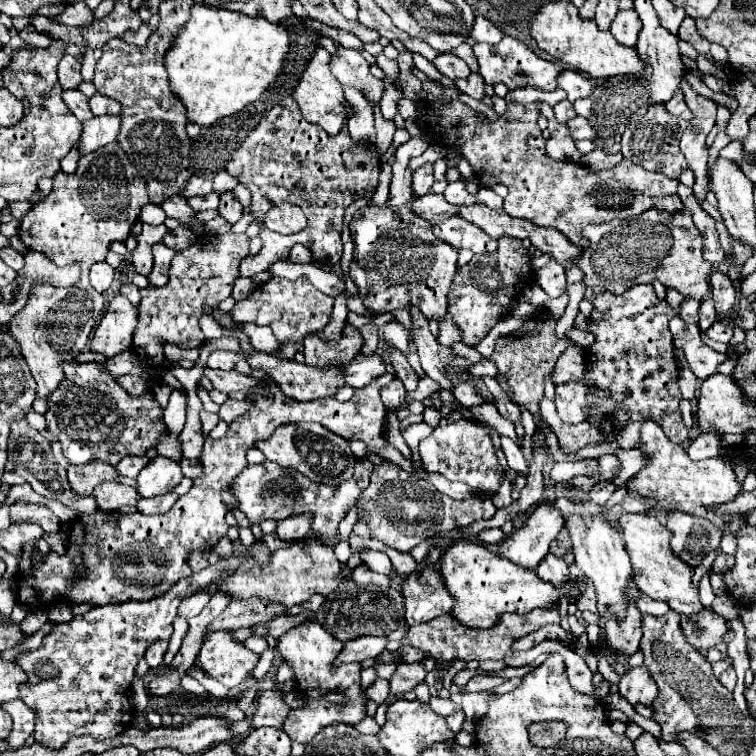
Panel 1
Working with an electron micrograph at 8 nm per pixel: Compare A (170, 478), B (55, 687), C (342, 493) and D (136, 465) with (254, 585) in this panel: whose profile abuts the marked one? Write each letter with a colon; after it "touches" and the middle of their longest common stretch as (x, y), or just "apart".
A: apart
B: touches (222, 573)
C: touches (320, 539)
D: apart

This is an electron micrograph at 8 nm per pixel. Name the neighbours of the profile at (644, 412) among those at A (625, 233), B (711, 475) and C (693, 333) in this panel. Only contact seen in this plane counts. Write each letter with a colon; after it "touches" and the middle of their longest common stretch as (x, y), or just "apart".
A: touches (623, 290)
B: touches (655, 421)
C: touches (670, 331)

